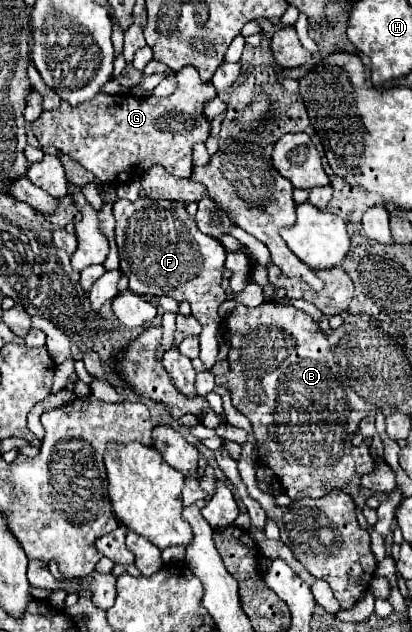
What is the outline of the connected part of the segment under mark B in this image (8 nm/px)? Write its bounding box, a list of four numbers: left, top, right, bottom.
[218,302,386,560]

